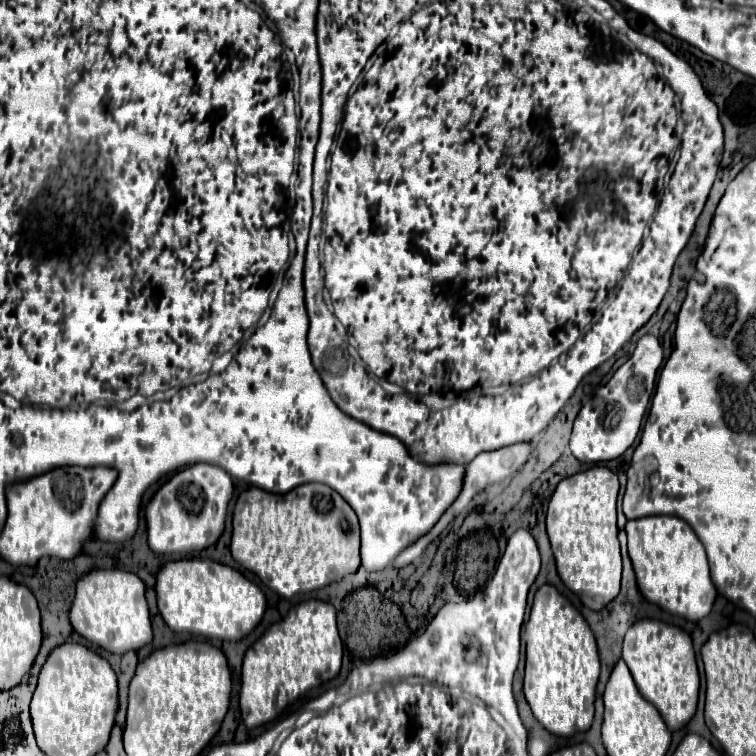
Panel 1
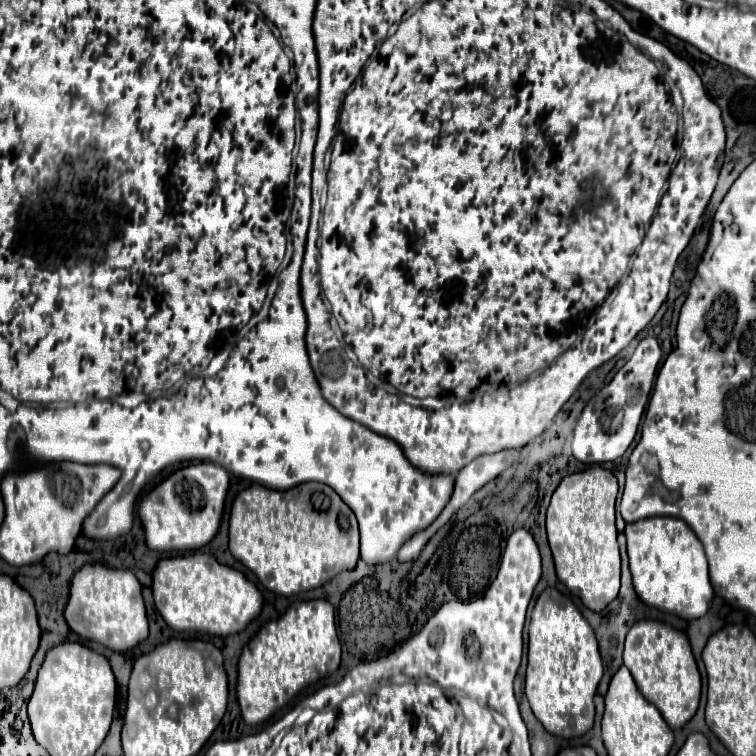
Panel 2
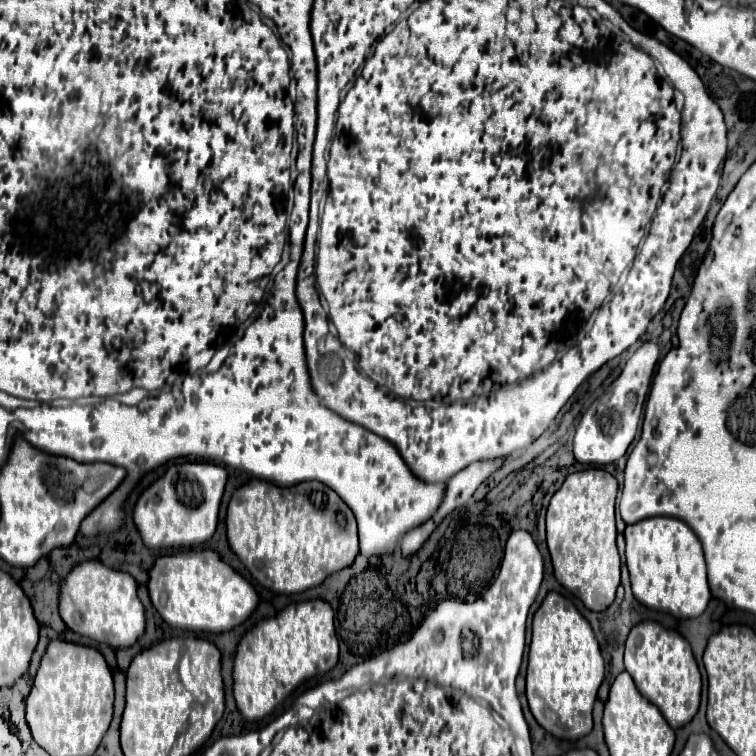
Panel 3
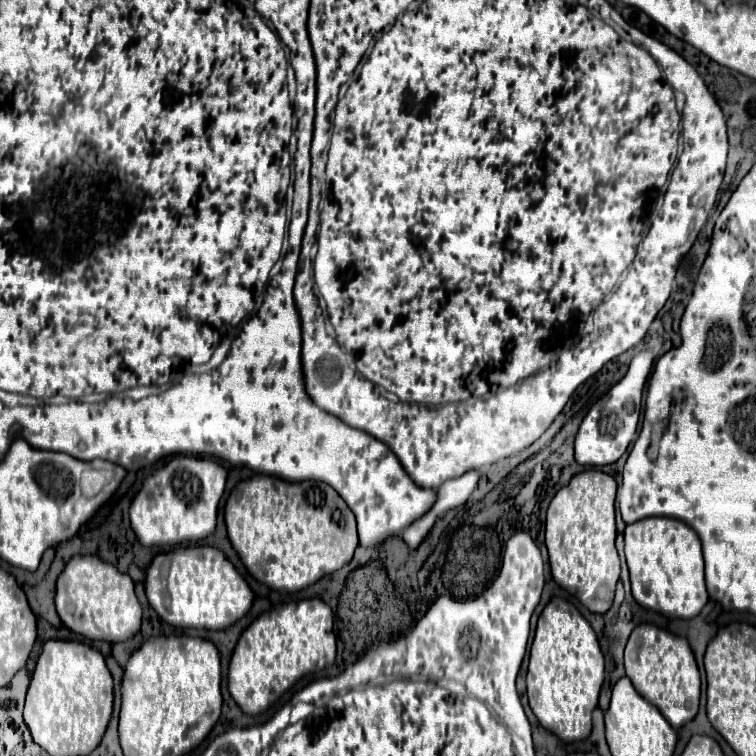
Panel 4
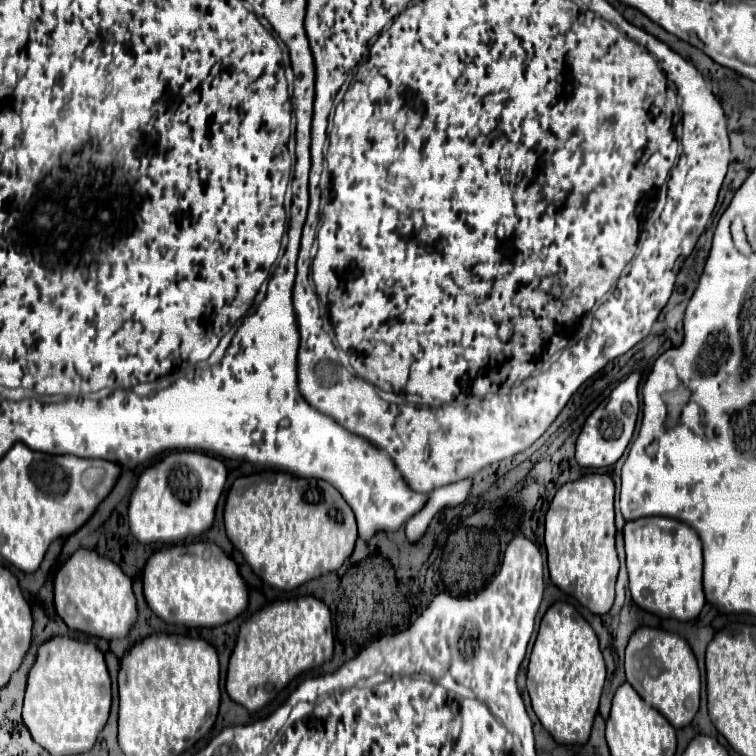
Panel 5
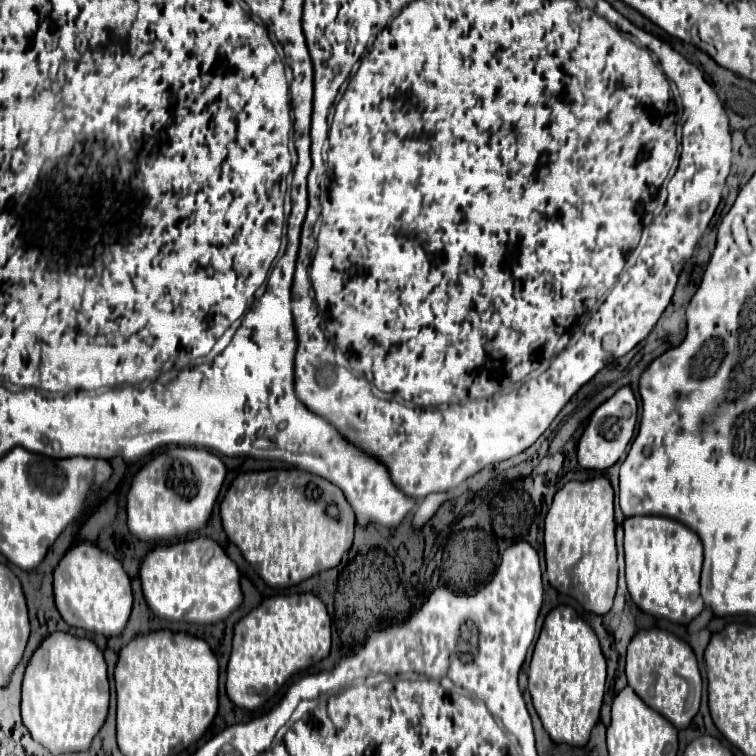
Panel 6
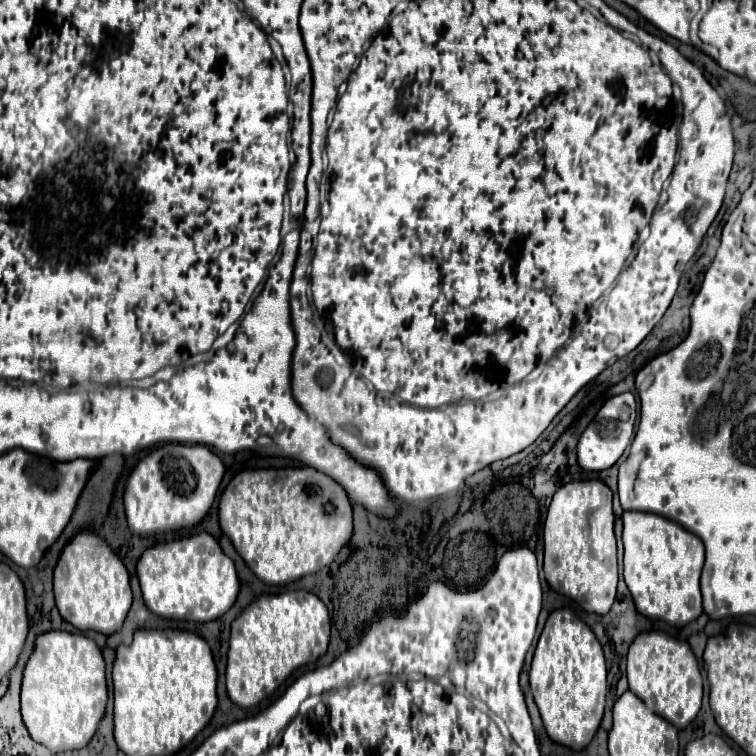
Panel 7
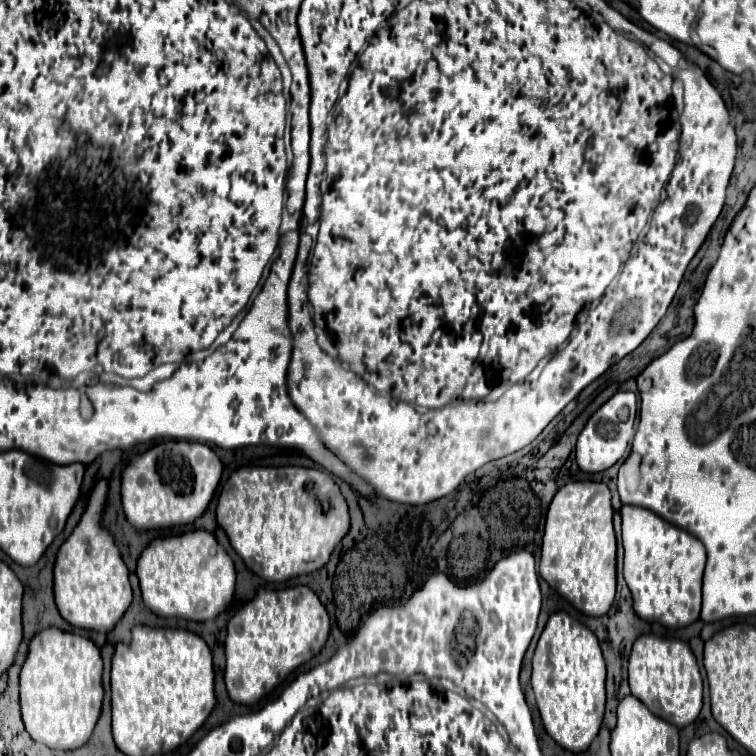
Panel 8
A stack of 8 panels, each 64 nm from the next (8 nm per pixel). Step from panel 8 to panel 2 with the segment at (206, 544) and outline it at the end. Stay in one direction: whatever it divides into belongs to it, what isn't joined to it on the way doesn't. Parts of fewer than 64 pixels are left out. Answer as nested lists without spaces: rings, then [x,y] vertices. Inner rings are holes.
[[[188,554],[160,560],[152,574],[154,602],[172,630],[196,630],[212,636],[230,636],[246,630],[262,610],[260,590],[240,572],[218,564],[212,554]]]

